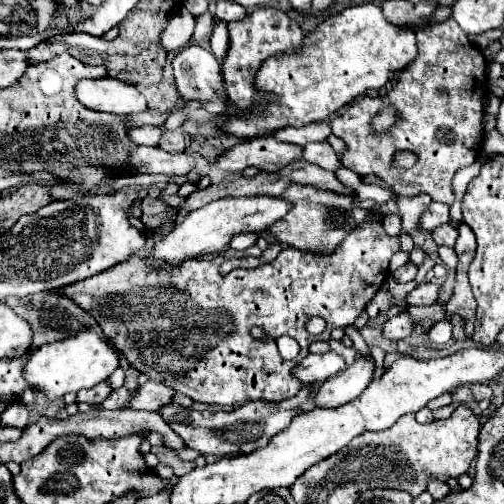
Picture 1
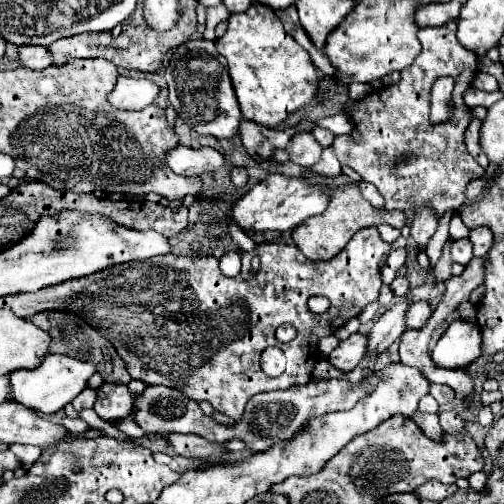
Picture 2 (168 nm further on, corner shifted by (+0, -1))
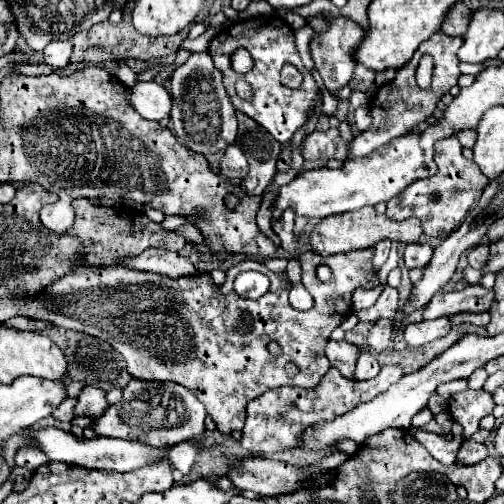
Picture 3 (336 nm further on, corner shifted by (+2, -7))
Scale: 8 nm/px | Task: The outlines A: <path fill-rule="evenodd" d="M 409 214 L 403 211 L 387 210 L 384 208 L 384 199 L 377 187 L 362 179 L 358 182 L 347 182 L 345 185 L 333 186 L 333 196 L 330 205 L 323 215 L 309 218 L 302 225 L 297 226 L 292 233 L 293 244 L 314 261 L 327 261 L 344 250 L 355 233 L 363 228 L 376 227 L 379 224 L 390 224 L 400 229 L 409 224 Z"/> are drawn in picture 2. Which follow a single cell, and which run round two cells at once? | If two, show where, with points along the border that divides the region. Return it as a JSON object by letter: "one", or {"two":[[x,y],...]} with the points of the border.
{"A":{"two":[[357,183],[362,194],[375,207],[383,207]]}}

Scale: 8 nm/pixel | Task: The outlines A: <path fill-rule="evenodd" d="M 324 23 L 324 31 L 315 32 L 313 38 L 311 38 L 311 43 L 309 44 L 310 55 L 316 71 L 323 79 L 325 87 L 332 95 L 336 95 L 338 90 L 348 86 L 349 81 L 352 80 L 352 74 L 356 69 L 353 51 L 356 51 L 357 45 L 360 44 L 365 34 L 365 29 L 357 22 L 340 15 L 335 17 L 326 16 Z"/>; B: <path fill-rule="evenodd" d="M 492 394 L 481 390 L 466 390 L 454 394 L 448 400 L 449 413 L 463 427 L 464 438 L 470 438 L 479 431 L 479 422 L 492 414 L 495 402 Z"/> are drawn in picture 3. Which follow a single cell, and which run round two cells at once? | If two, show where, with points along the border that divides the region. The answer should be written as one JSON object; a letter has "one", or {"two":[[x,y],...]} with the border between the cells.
{"A":"one","B":"one"}

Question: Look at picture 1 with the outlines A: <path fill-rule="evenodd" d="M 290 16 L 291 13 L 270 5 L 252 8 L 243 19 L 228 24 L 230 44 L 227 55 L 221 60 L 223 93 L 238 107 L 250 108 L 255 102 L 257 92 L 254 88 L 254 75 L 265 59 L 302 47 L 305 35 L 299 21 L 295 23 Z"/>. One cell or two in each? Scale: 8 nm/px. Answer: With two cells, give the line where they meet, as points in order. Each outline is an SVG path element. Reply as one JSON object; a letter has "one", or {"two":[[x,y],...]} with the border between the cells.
{"A":"one"}

